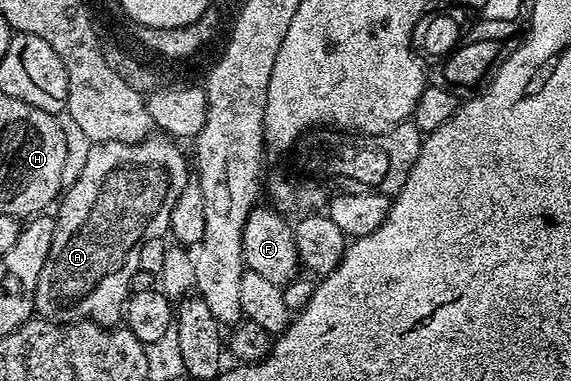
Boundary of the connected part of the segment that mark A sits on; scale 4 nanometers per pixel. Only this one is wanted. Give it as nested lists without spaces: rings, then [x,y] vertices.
[[[149,137],[141,143],[93,143],[90,153],[86,153],[86,165],[82,165],[78,181],[63,192],[58,203],[60,212],[54,215],[56,228],[36,290],[35,314],[39,318],[59,324],[91,321],[116,325],[121,322],[130,294],[130,279],[140,269],[138,253],[142,253],[146,240],[159,239],[171,228],[174,205],[190,181],[190,163],[176,148],[179,146],[171,138],[156,138]]]

